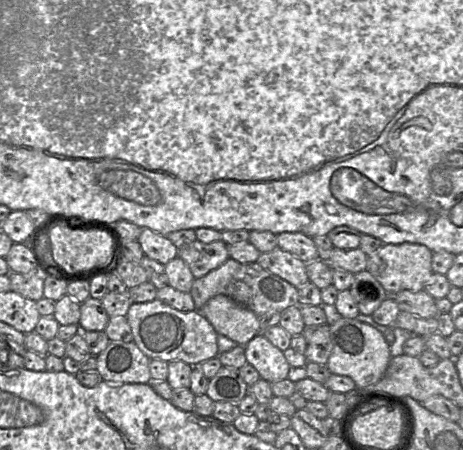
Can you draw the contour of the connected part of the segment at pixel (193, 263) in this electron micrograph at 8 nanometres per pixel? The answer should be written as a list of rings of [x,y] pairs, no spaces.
[[[195,240],[179,247],[179,255],[189,267],[195,279],[220,267],[228,258],[227,244],[222,240],[203,243]]]

